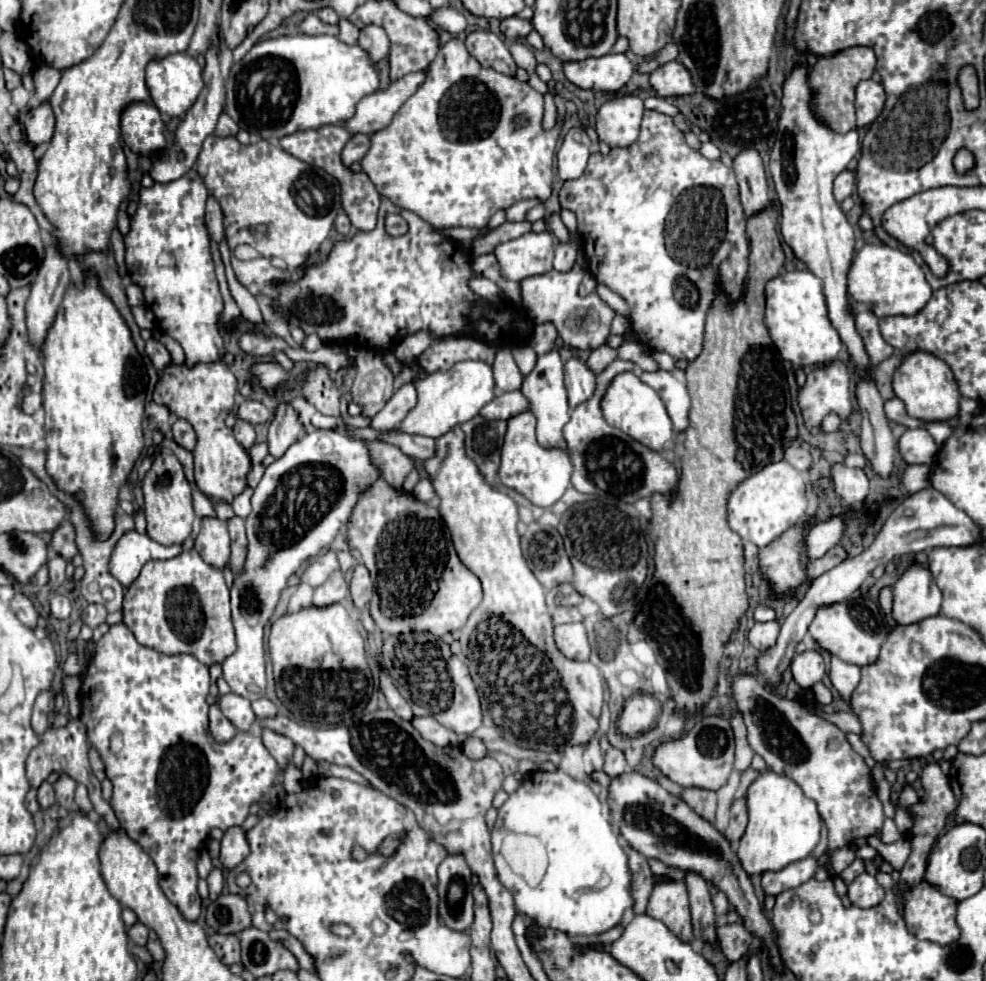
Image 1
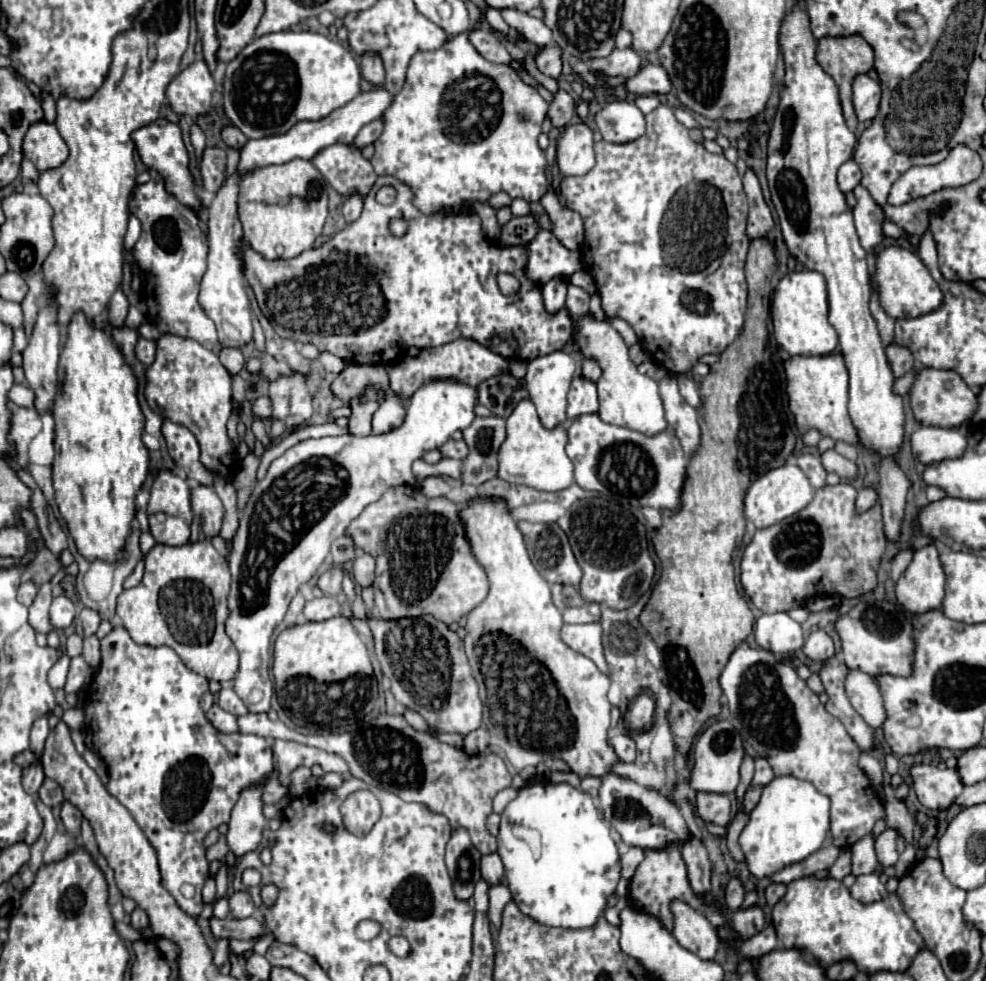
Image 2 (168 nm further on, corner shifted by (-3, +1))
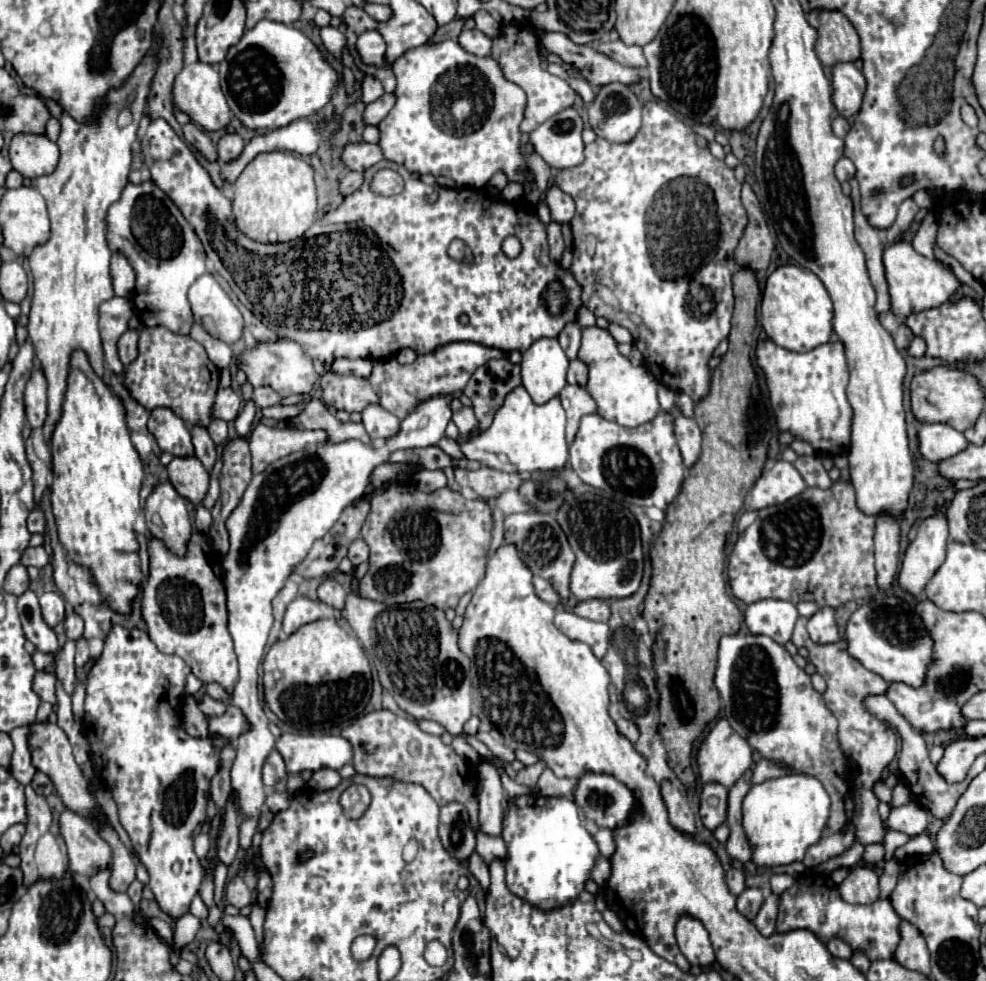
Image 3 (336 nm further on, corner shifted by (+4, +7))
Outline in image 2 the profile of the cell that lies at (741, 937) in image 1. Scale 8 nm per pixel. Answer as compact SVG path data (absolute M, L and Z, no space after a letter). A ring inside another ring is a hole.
M753 905L749 909L737 909L735 913L731 913L731 925L741 939L749 939L765 927L763 909L759 905Z

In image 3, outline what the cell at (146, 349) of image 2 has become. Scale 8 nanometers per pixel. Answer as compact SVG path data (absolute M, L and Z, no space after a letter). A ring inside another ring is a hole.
M128 329L120 341L118 341L118 353L120 353L120 361L124 365L124 369L136 359L138 355L138 331Z

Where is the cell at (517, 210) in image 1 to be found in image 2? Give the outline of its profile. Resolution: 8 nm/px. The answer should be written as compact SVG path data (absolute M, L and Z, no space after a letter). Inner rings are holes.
M553 189L543 195L541 204L549 213L555 237L567 249L579 249L579 243L583 241L583 219L579 217L579 213L567 209Z

